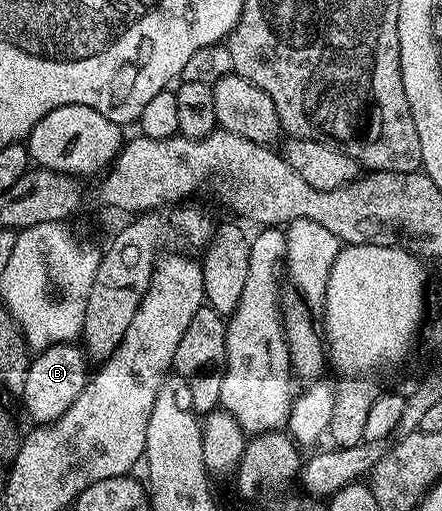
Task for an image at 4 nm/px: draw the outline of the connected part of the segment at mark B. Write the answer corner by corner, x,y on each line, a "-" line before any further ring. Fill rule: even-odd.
65,343
39,350
29,360
28,369
24,372
24,386
18,390
18,397
24,400
24,409
32,423
49,425
66,415
66,411
70,411
70,403
74,403
78,395
82,395
90,379
88,365
90,366
89,358
76,343

